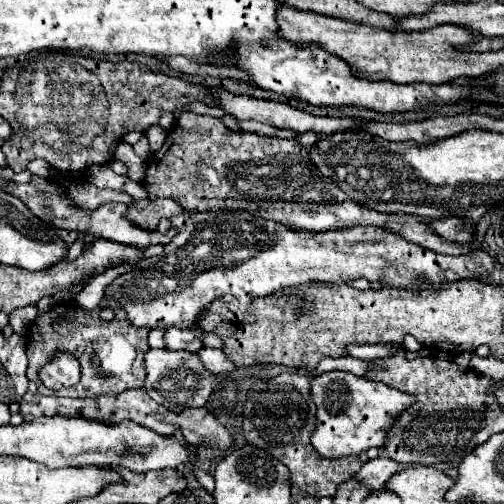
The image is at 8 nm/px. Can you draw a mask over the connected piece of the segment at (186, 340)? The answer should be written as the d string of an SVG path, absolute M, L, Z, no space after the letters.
M198 317L192 327L184 327L184 329L170 327L164 335L166 349L170 349L170 351L182 351L182 349L184 351L200 351L204 347L202 335L204 335L204 331L198 327Z

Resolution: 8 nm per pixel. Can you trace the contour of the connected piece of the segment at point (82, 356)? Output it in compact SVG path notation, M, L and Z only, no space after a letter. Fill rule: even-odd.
M108 295L102 297L100 305L94 311L82 309L76 301L56 303L50 311L38 313L34 323L26 329L26 353L28 353L28 369L26 377L38 385L38 391L44 395L60 395L60 397L100 397L100 395L118 395L126 389L136 389L144 385L144 355L148 347L148 327L132 327L120 303ZM102 307L114 307L116 317L112 321L102 321L98 311ZM56 351L72 353L82 365L82 379L68 389L52 391L40 383L38 369L48 363ZM94 357L102 357L102 363L96 363Z

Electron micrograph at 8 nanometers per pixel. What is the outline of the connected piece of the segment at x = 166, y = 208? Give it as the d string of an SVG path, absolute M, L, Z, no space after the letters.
M146 199L146 201L134 201L132 205L128 205L128 219L144 229L156 229L162 217L172 217L180 213L186 213L186 211L172 199L156 199L156 201Z

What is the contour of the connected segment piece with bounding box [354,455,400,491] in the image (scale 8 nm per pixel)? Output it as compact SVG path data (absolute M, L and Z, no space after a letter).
M382 455L378 459L372 459L372 461L364 463L354 479L360 479L360 483L364 483L366 487L372 487L372 491L380 491L384 487L384 483L398 469L400 469L400 463L396 463L394 459L388 459L388 457Z

